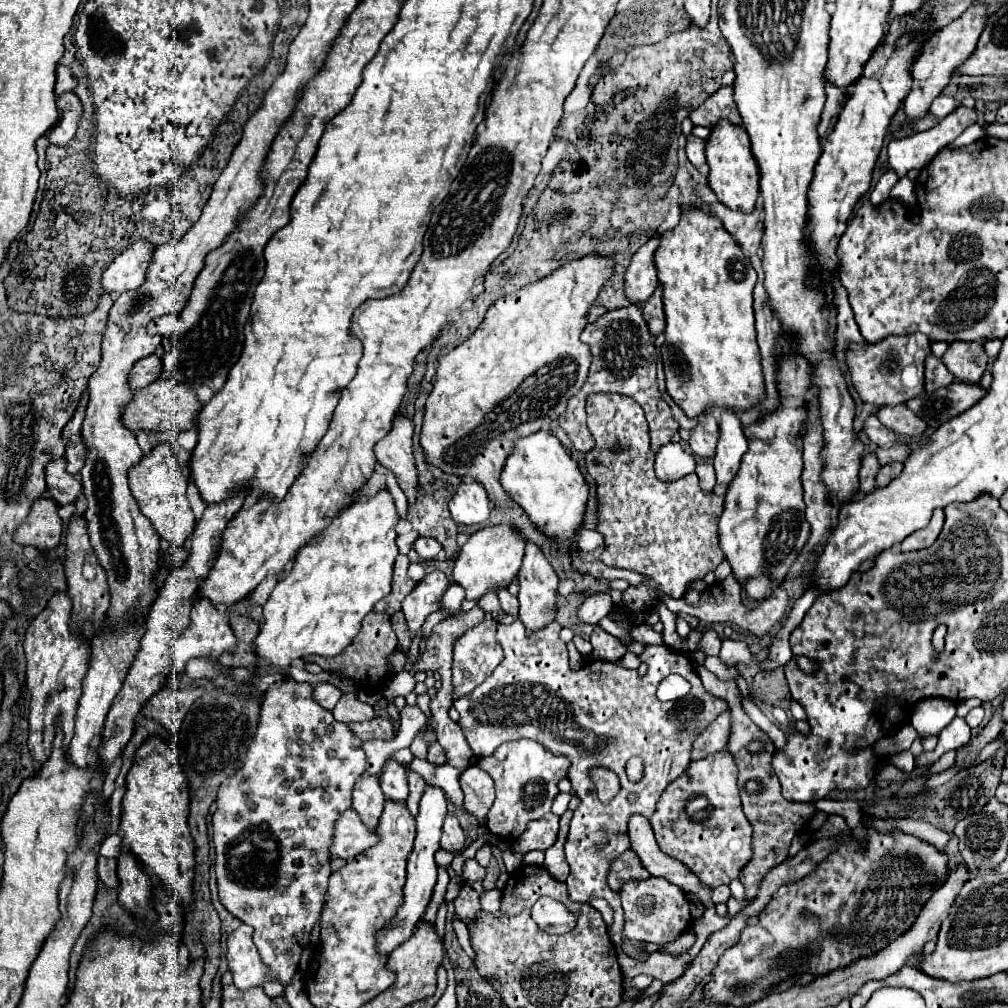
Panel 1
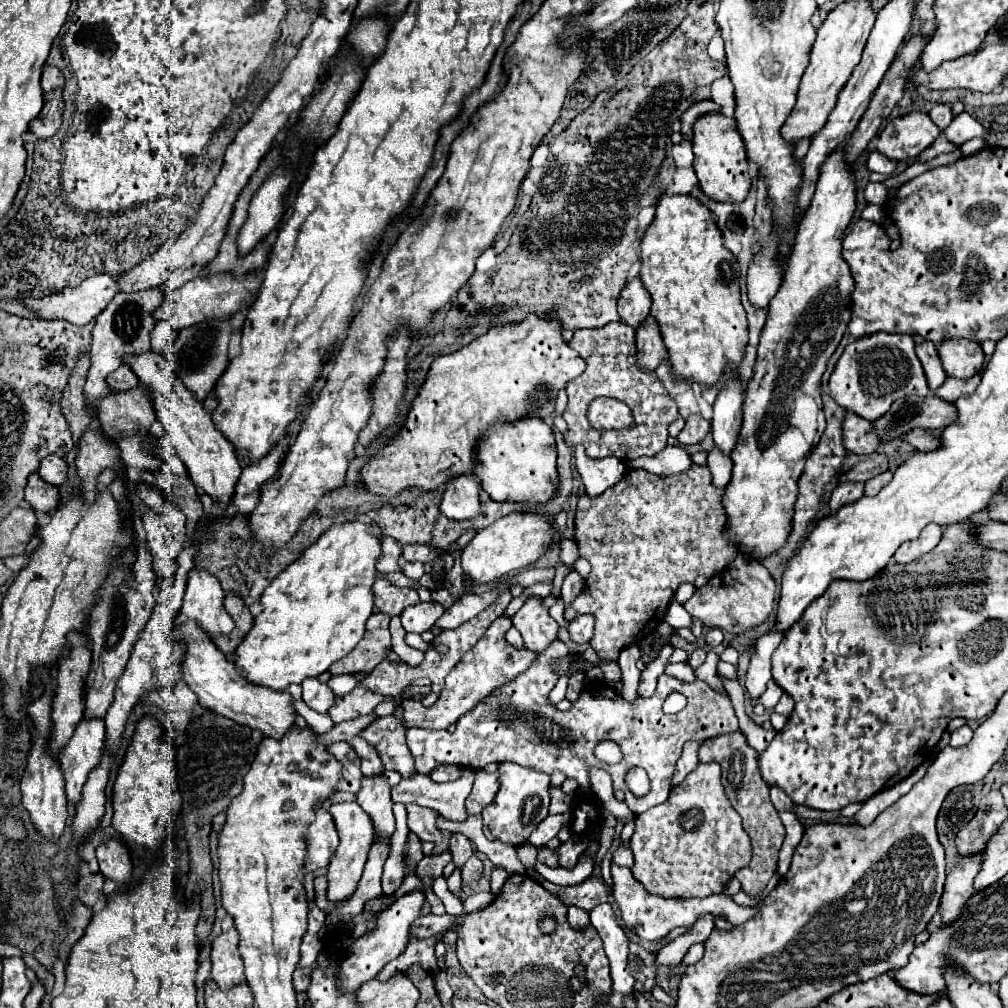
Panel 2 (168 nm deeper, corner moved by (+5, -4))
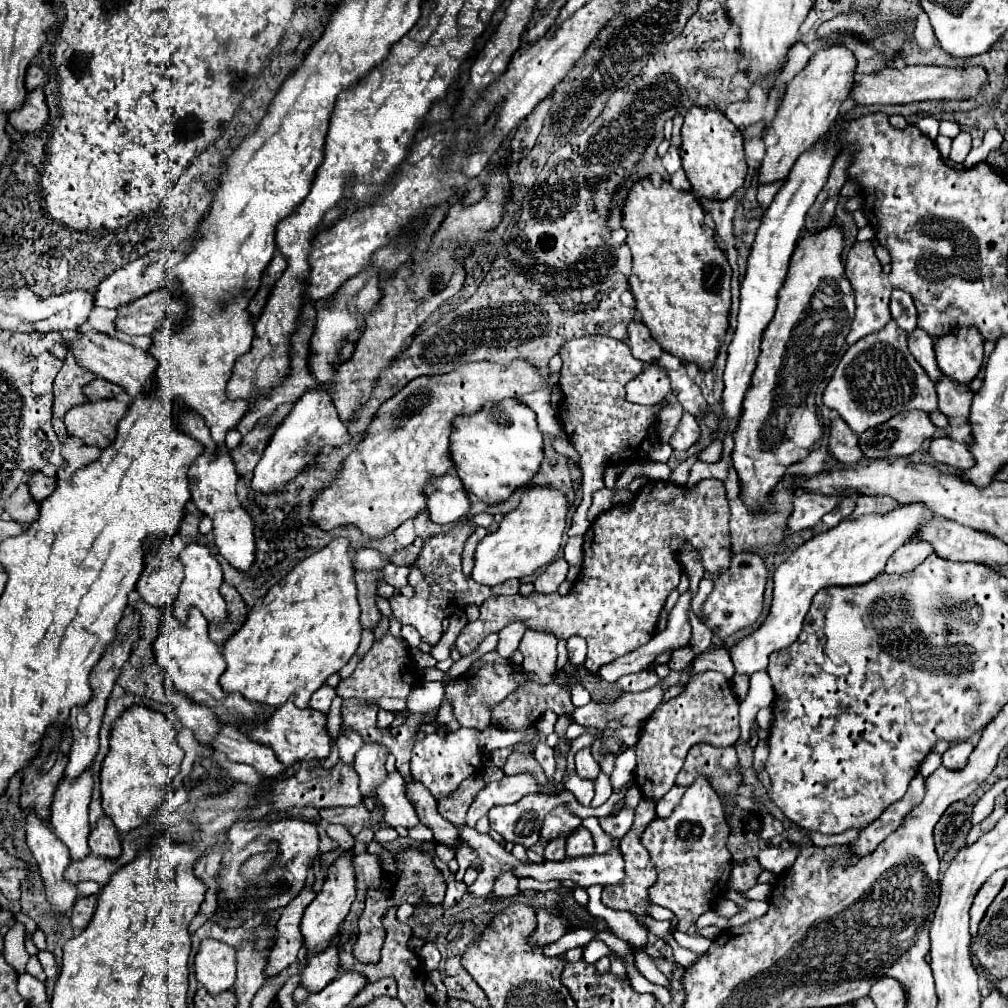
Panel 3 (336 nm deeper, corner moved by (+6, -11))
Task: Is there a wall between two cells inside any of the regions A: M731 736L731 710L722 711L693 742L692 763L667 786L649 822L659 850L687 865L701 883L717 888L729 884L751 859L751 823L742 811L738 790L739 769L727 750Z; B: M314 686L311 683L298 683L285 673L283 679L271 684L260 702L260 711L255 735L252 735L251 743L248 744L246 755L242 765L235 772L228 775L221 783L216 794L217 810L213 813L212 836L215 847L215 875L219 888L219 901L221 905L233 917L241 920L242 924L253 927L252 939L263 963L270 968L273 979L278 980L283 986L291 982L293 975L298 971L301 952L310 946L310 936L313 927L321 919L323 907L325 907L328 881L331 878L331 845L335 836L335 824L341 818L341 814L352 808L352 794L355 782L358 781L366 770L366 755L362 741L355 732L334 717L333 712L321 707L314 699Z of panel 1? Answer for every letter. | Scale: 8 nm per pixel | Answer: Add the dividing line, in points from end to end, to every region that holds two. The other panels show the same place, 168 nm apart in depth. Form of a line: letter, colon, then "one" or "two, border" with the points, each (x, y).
A: two, border (725, 749), (716, 750), (705, 757), (692, 760)
B: one

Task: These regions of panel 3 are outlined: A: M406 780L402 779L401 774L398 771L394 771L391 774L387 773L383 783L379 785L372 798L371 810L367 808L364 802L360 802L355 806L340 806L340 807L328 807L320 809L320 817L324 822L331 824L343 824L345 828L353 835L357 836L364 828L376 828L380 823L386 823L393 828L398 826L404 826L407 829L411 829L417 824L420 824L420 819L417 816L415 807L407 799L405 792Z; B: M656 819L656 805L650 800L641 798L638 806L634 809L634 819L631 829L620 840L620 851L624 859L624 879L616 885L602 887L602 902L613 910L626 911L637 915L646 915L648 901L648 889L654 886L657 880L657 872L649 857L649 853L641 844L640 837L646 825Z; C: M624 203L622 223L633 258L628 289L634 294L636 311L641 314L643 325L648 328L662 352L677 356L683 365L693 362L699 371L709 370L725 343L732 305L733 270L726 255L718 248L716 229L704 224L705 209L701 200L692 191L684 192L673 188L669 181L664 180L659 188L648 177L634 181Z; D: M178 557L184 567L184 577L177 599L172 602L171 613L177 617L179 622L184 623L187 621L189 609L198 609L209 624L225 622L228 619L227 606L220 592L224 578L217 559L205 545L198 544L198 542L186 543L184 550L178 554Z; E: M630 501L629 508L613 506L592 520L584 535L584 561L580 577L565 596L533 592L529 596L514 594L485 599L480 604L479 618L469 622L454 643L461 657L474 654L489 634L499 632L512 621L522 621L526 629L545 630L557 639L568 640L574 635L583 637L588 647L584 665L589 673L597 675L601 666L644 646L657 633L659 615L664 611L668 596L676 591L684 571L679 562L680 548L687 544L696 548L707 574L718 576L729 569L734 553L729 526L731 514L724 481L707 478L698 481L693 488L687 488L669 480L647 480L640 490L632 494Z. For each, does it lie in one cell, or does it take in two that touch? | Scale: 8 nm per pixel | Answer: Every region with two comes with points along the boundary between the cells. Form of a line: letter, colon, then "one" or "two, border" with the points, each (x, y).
A: two, border (373, 797), (375, 796), (385, 809), (383, 815), (384, 822)
B: one
C: one
D: one
E: one

